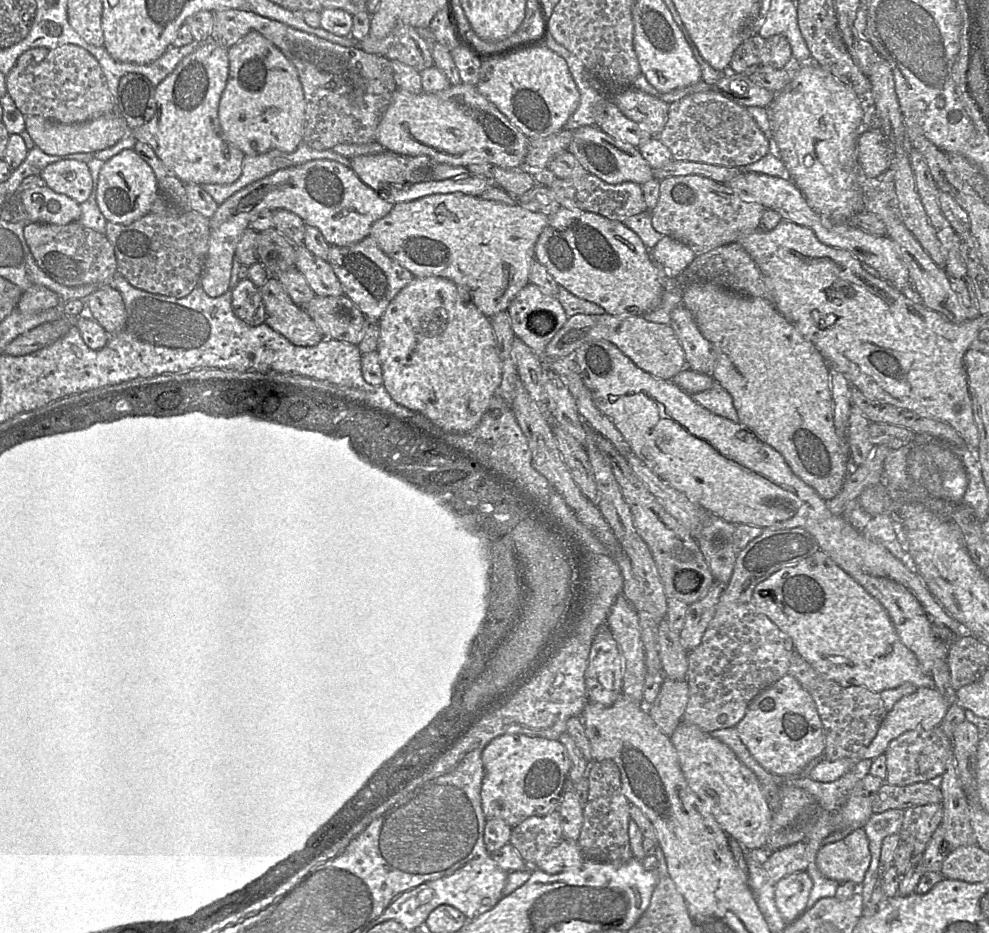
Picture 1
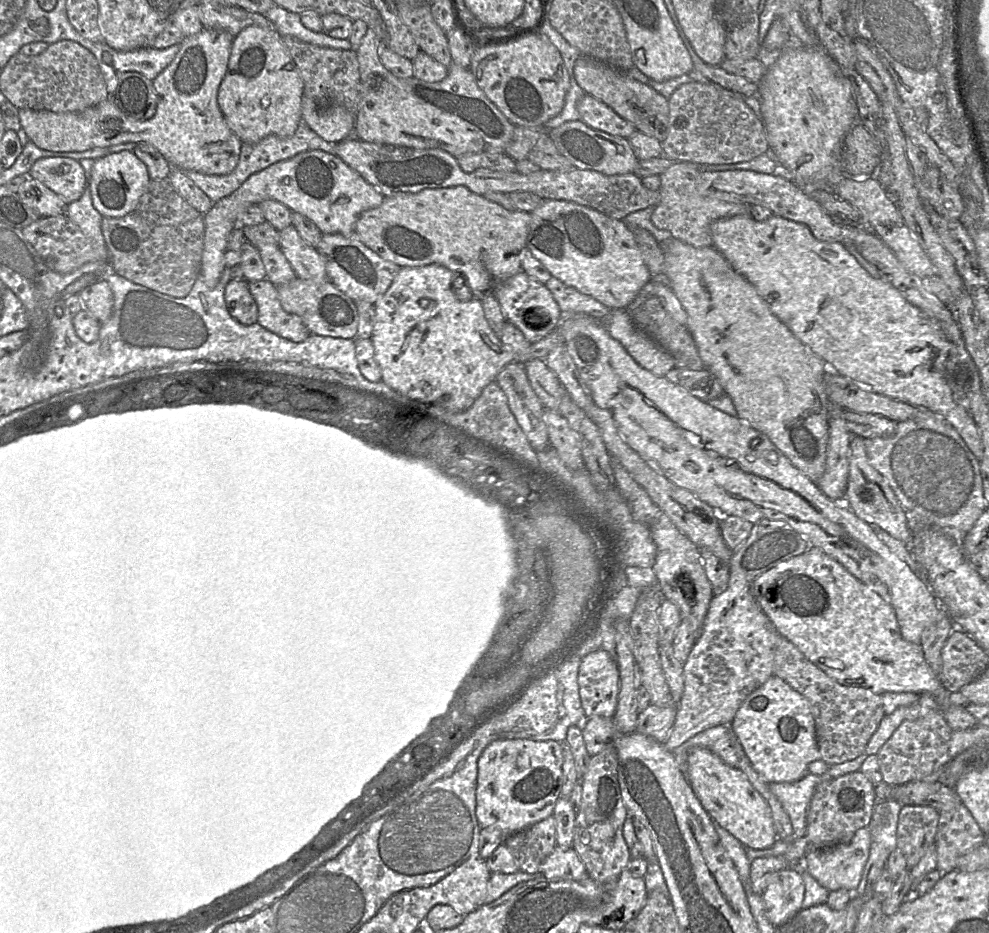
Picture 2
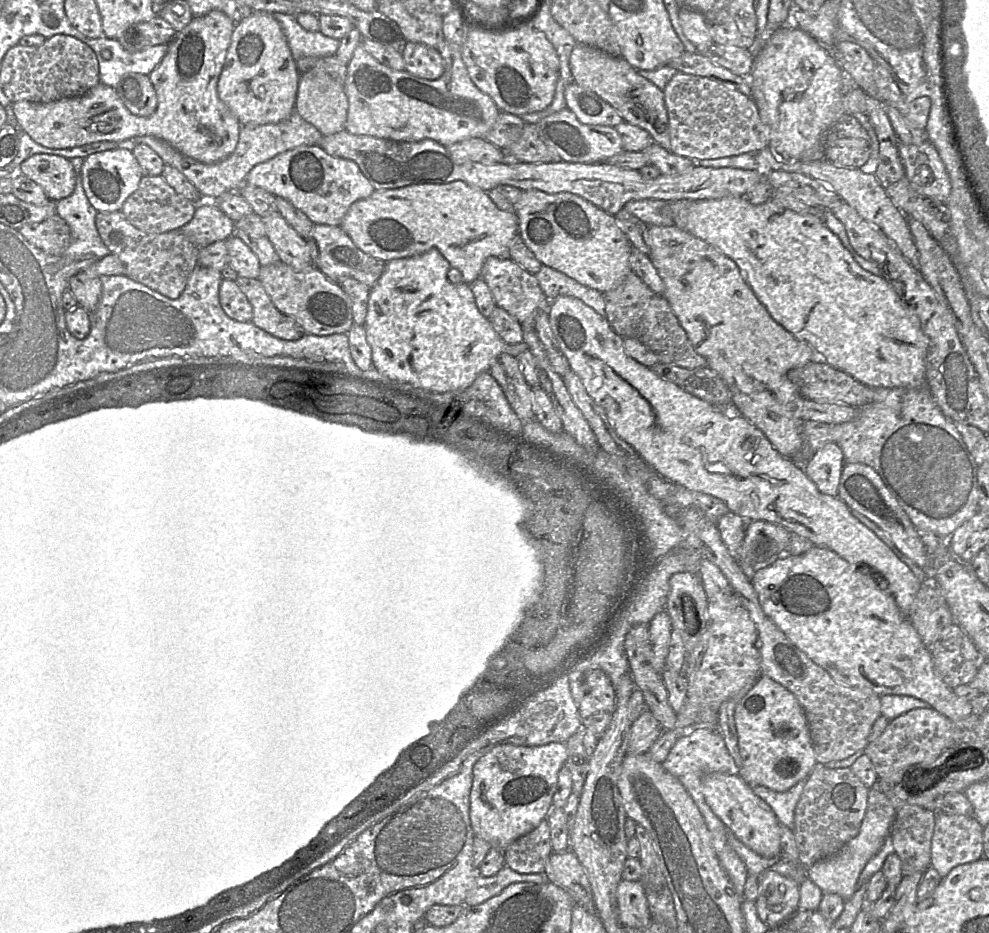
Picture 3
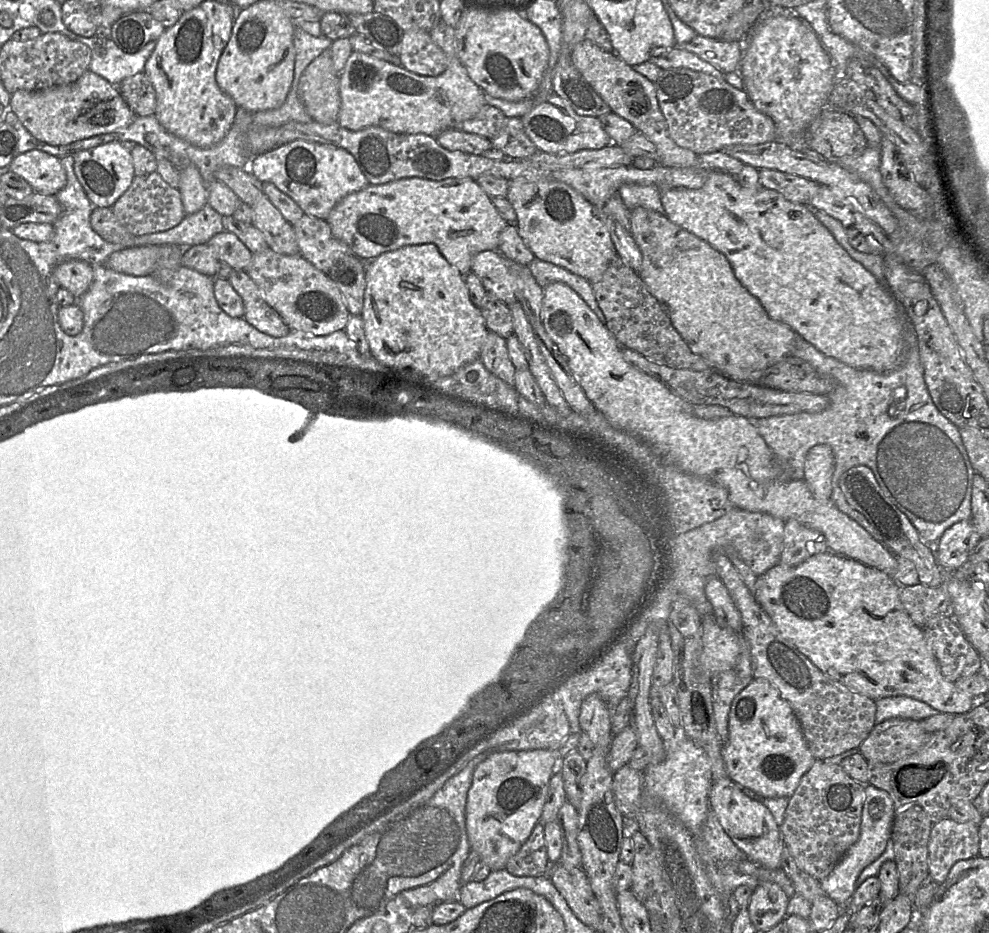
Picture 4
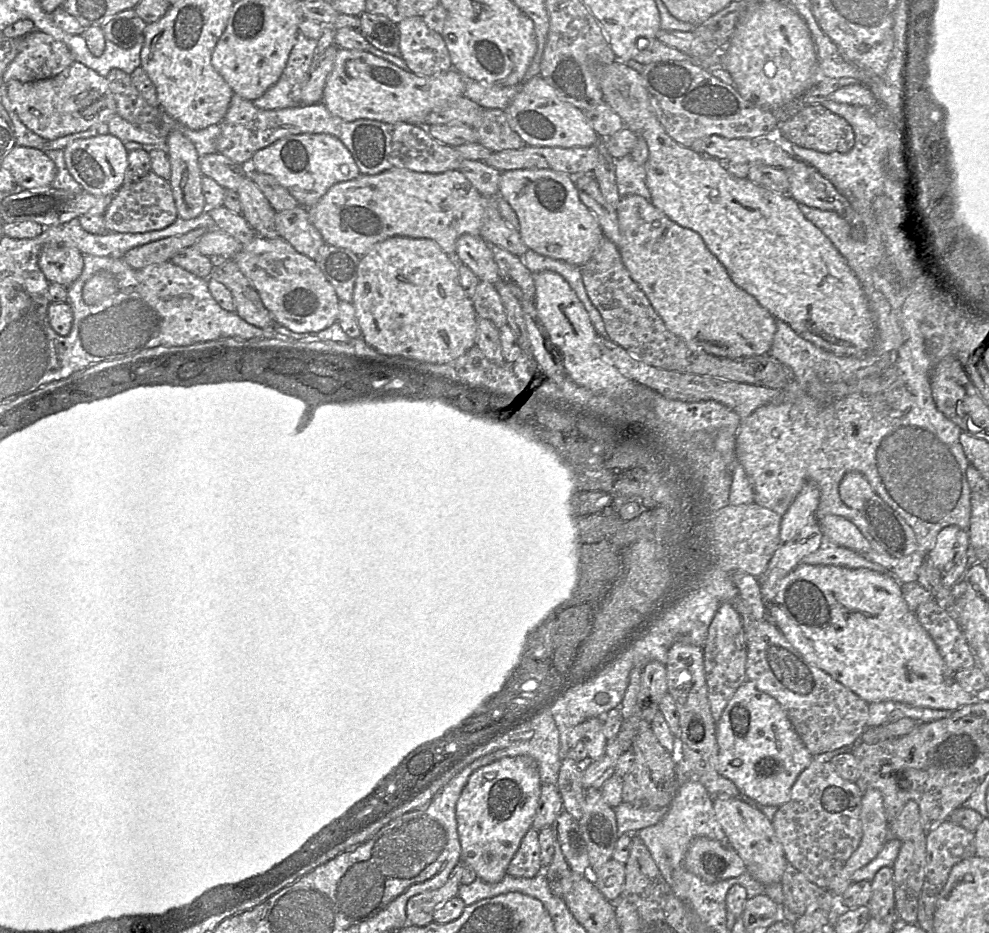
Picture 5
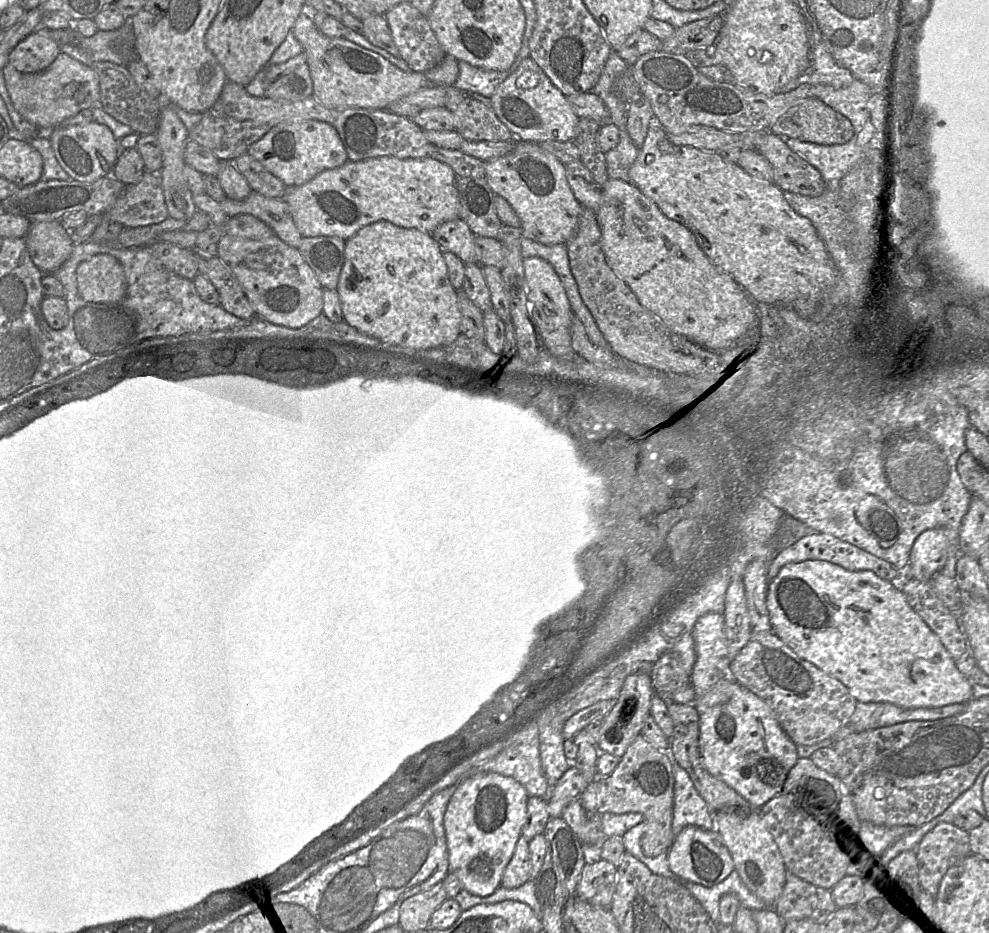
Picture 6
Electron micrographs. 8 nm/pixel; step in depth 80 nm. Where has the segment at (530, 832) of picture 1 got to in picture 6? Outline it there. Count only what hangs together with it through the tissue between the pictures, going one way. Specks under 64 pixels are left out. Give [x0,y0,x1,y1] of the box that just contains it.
[501,836,531,888]

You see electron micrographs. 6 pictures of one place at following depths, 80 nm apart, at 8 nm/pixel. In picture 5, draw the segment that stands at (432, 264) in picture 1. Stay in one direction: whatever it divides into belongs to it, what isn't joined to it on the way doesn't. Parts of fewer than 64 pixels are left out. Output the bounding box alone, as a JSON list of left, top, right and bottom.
[307,169,484,261]

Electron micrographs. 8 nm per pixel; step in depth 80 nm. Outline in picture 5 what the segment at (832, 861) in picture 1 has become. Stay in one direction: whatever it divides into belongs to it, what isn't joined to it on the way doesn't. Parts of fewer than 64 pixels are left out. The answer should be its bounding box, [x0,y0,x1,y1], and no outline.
[828,789,889,898]

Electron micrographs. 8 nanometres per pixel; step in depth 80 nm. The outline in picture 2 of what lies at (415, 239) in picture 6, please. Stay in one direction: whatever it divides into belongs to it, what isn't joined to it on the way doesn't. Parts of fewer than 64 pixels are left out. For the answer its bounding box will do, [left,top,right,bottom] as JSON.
[371,264,565,412]

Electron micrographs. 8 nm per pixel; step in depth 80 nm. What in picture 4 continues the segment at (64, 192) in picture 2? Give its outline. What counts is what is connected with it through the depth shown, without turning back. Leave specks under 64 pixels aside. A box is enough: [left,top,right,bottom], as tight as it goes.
[9,149,67,195]

